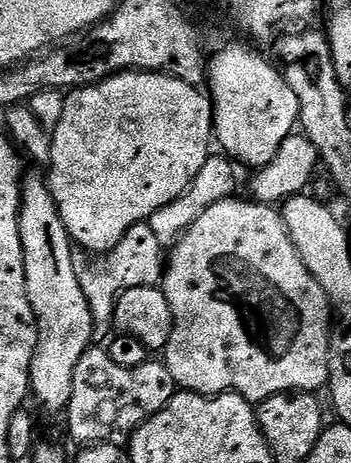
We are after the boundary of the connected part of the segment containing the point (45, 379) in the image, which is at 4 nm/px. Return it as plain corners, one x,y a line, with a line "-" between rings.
27,173
22,179
22,207
18,213
20,224
20,240
24,248
24,276
28,300
32,304
34,319
38,321
38,343
30,365
30,394
40,405
52,413
61,415
70,404
72,396
72,376
76,372
76,364
80,364
80,356
91,349
96,338
94,311
90,308
90,299
80,275
74,267
75,247
70,240
64,220
56,208
56,200
52,196
47,179
38,174

